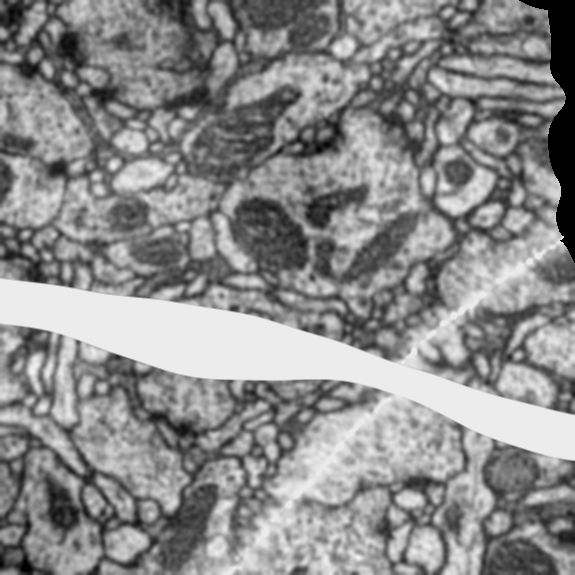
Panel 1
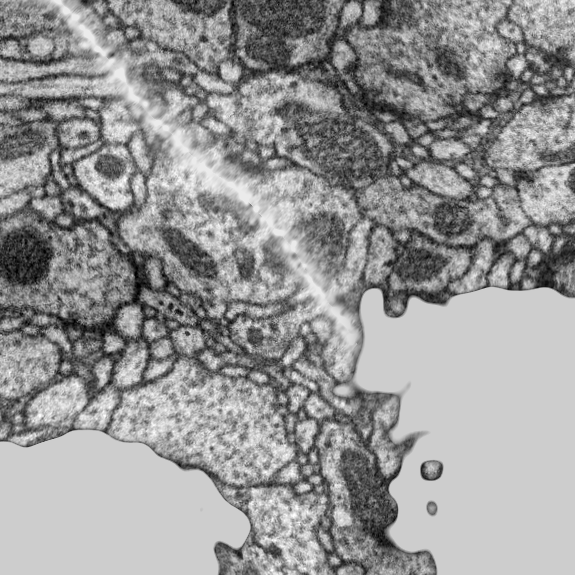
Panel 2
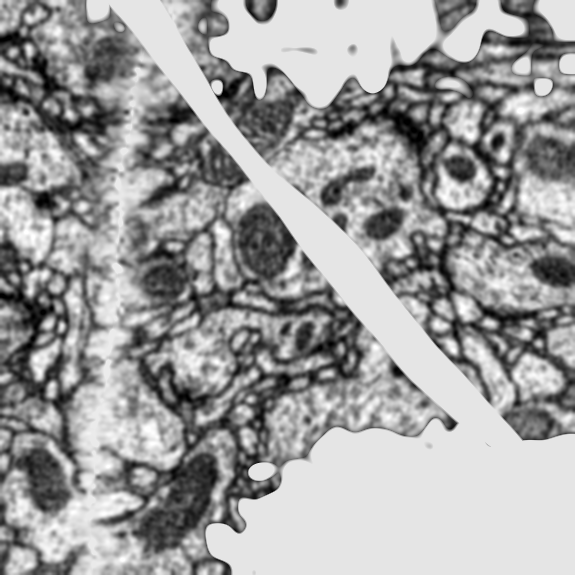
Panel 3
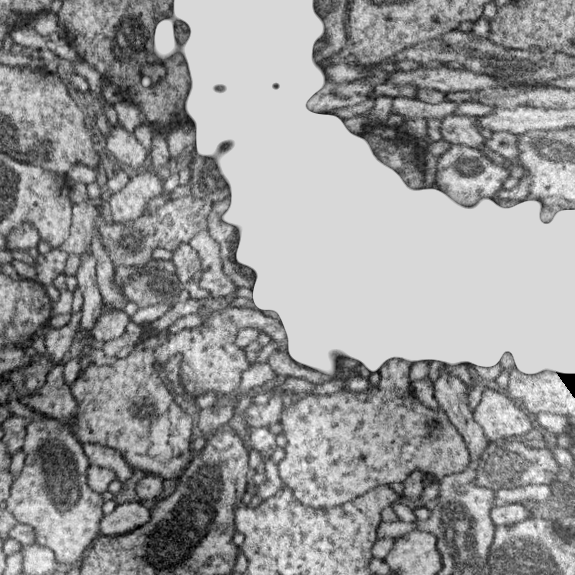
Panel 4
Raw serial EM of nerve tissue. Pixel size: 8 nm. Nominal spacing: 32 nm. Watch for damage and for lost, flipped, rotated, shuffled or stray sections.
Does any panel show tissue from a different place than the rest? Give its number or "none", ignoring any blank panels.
none

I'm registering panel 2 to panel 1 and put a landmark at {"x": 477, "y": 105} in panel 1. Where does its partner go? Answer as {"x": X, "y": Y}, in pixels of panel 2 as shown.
{"x": 94, "y": 104}

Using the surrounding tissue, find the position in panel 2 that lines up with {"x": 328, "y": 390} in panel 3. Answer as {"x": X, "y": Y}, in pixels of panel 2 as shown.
{"x": 225, "y": 382}

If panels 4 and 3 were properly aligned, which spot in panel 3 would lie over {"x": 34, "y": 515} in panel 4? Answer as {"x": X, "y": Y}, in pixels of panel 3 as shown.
{"x": 20, "y": 515}

